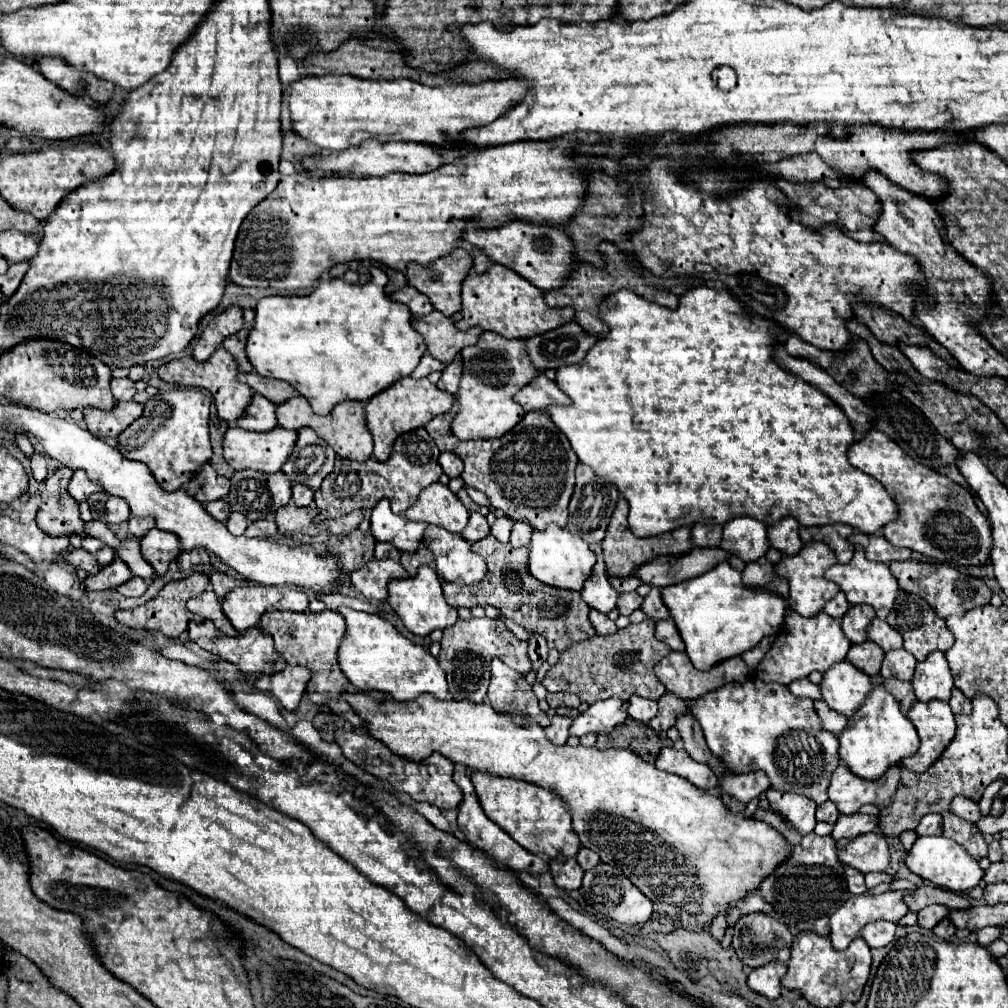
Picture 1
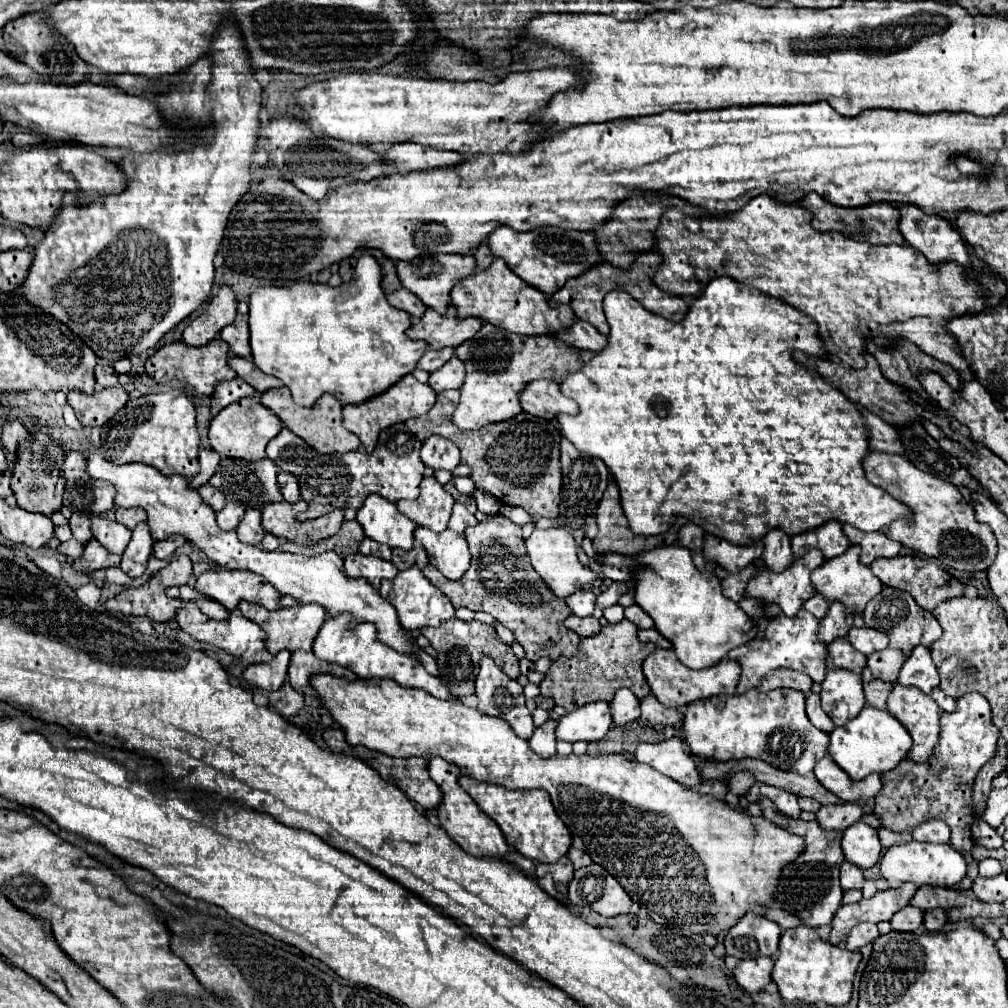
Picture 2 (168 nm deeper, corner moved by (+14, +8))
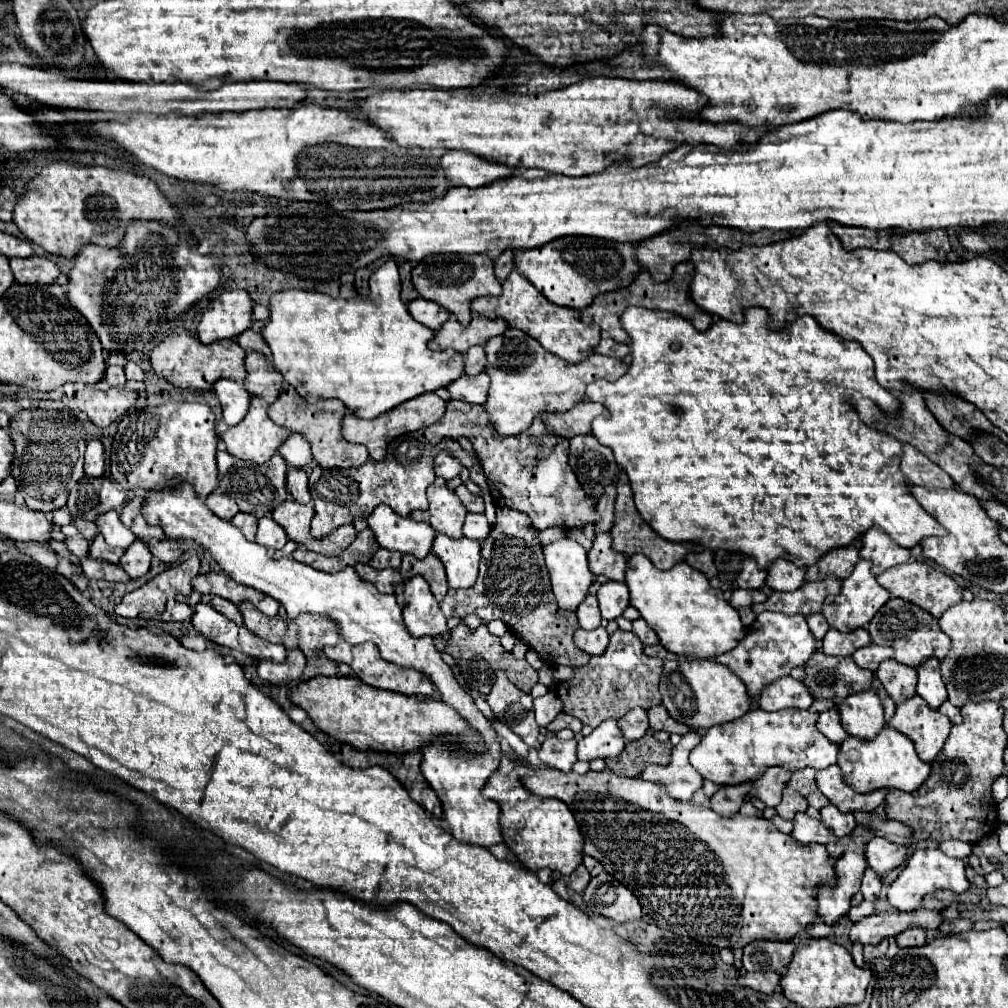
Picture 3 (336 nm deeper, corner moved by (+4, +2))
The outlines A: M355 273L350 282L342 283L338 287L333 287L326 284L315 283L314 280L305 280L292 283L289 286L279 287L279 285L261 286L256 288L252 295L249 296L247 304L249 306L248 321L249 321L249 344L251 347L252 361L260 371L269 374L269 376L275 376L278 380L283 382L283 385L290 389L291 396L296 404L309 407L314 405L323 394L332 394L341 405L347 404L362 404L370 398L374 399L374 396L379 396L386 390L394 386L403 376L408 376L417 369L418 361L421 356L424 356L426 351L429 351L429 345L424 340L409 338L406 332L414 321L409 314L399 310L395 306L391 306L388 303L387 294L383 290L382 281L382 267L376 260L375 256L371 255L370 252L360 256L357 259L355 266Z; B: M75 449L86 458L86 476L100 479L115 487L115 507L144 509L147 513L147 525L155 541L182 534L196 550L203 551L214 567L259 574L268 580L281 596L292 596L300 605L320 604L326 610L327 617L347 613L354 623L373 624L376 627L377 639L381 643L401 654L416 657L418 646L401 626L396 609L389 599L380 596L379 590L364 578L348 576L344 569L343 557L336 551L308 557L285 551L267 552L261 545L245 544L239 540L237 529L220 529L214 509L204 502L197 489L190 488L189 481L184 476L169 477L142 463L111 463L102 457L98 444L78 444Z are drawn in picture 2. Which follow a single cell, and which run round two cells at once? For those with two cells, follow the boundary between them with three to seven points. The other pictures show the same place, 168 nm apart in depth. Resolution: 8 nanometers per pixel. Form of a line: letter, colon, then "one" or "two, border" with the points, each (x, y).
A: one
B: one

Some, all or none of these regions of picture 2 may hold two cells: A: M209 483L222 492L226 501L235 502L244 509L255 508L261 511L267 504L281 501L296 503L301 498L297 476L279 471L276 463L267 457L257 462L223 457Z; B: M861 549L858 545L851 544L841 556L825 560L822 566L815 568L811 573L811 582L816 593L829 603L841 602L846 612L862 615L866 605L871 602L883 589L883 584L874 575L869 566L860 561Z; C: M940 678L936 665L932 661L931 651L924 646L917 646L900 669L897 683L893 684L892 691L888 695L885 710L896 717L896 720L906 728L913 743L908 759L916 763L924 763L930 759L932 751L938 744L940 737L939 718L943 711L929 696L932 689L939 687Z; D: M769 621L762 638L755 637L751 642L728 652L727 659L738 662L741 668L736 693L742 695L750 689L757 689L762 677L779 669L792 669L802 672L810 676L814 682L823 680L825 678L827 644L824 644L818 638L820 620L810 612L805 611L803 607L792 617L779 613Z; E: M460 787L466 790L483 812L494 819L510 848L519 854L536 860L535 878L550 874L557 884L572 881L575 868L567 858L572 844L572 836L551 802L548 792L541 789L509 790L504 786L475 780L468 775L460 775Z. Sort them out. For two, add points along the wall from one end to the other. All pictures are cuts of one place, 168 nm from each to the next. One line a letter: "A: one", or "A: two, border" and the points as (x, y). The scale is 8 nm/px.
A: two, border (279, 471), (276, 481), (283, 500)
B: one
C: two, border (896, 683), (917, 687), (928, 695)
D: one
E: two, border (566, 856), (562, 856), (553, 863), (539, 863)

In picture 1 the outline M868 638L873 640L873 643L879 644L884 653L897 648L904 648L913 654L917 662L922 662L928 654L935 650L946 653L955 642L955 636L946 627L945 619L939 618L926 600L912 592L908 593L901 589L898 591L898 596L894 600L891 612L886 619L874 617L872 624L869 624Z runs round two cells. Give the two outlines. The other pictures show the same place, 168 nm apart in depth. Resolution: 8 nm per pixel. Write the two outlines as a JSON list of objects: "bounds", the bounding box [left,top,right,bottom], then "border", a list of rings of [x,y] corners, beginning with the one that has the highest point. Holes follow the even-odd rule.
[{"bounds":[885,589,955,662],"border":[[[899,589],[898,596],[894,600],[891,612],[886,617],[885,622],[888,622],[894,630],[901,634],[903,648],[913,654],[917,662],[922,662],[927,658],[928,654],[935,650],[946,653],[955,642],[955,636],[946,627],[945,619],[939,618],[926,600],[912,592],[908,593]]]},{"bounds":[868,617,903,653],"border":[[[874,617],[872,624],[869,624],[868,638],[873,640],[873,643],[879,644],[883,648],[884,653],[903,648],[901,634],[894,630],[888,622],[877,617]]]}]

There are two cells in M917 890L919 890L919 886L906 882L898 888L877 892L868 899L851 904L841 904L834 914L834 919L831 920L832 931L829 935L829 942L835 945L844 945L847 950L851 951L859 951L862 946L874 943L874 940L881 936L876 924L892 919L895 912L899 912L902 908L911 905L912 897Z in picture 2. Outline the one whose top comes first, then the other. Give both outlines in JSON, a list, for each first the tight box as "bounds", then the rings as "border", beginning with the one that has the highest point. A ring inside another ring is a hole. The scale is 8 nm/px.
[{"bounds":[829,882,919,945],"border":[[[906,882],[895,889],[877,892],[868,899],[851,904],[841,904],[834,919],[831,920],[832,931],[829,942],[835,945],[844,945],[850,931],[860,923],[874,923],[892,919],[895,912],[911,905],[912,897],[919,890],[919,886]]]},{"bounds":[844,923,881,951],"border":[[[860,923],[850,931],[844,946],[847,950],[859,951],[862,946],[874,943],[874,940],[881,936],[878,927],[874,923]]]}]

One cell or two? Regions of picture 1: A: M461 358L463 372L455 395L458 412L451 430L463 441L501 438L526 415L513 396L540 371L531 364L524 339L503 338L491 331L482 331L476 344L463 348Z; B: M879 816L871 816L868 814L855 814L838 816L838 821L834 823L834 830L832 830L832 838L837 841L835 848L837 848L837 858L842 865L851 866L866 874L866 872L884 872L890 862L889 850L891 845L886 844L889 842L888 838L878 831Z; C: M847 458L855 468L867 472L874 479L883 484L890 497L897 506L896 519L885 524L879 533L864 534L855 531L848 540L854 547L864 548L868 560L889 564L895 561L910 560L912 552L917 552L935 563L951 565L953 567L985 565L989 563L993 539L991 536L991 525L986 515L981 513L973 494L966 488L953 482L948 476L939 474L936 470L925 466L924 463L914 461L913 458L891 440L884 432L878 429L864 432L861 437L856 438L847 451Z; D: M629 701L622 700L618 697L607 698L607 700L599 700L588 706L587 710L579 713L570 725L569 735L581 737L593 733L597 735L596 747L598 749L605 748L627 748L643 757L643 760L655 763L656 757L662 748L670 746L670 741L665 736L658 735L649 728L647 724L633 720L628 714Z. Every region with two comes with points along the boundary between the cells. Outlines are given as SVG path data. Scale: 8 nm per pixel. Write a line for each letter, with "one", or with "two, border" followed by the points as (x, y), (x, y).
A: one
B: two, border (877, 831), (859, 833), (851, 838), (842, 837), (837, 841)
C: two, border (879, 532), (894, 545), (908, 547), (913, 550)
D: two, border (629, 717), (609, 732), (597, 735)

